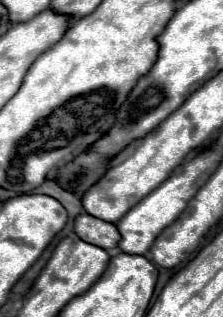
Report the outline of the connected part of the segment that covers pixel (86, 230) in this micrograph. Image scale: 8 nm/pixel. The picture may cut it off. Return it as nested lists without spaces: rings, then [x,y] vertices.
[[[81,213],[75,219],[75,233],[83,241],[95,243],[97,247],[103,247],[103,249],[113,249],[121,241],[121,233],[119,233],[117,225],[103,221],[103,219],[97,219],[89,213]]]

